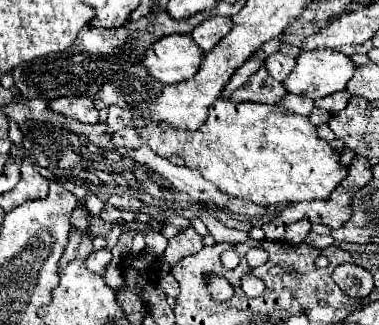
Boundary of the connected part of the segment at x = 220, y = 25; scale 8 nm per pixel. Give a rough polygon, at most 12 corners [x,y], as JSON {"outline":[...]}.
{"outline":[[213,16],[191,38],[209,52],[229,30],[229,16]]}

